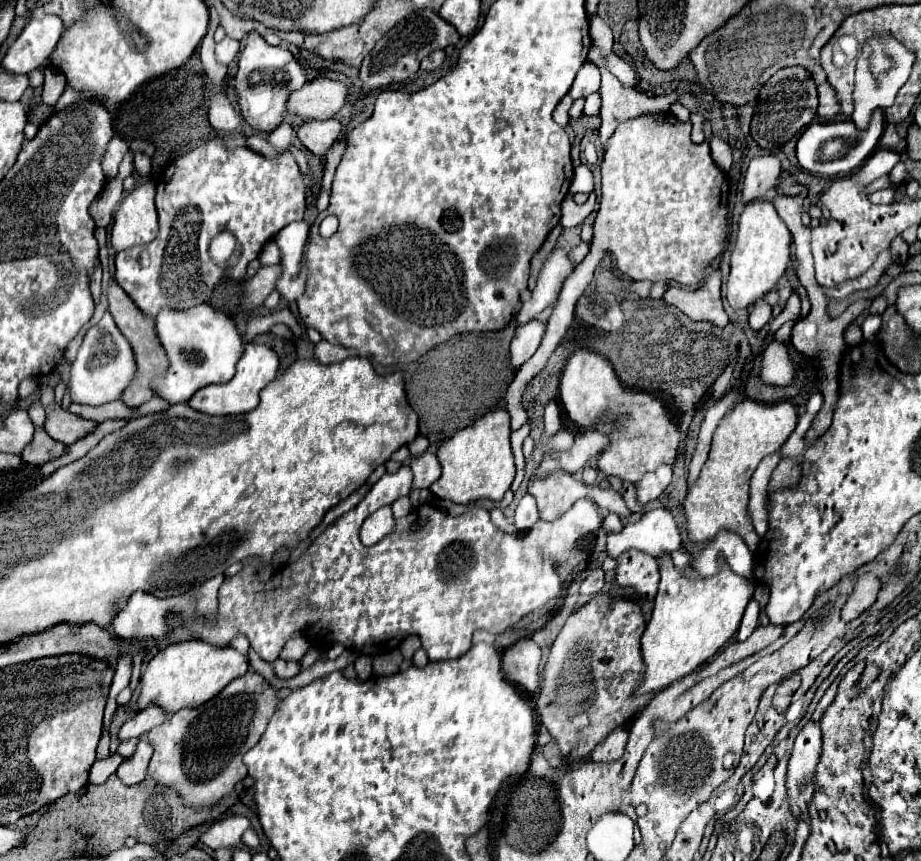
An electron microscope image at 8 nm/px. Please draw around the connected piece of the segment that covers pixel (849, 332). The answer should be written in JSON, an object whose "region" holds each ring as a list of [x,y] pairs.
{"region":[[[848,325],[844,331],[844,339],[849,346],[861,343],[863,341],[862,327],[860,325]]]}

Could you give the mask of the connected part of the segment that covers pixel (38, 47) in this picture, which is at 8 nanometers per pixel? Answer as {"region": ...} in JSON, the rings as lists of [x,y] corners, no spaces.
{"region":[[[34,15],[20,37],[8,49],[2,65],[6,71],[24,75],[42,67],[62,35],[62,19],[56,15]]]}

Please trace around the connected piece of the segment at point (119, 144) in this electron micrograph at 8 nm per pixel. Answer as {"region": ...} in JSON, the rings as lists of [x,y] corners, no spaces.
{"region":[[[114,137],[114,139],[110,141],[110,145],[108,145],[108,151],[106,151],[104,159],[102,159],[104,175],[106,175],[108,179],[114,179],[114,177],[118,175],[118,165],[120,165],[122,157],[126,155],[126,151],[128,151],[128,143],[126,143],[124,139],[120,139],[120,137]]]}

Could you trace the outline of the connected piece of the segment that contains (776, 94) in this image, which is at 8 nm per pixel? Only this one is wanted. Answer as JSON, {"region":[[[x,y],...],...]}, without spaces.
{"region":[[[804,67],[780,69],[774,75],[774,81],[768,81],[760,91],[750,133],[762,149],[782,147],[786,141],[790,141],[792,135],[800,133],[804,127],[808,127],[808,123],[812,123],[812,119],[816,117],[816,107],[818,107],[816,83],[810,77],[810,73]]]}

